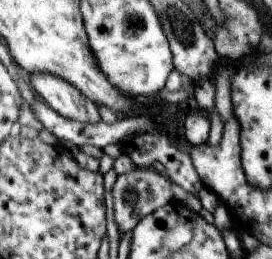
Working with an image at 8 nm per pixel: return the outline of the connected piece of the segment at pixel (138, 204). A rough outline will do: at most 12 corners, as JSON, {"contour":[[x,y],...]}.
{"contour":[[153,169],[117,174],[110,190],[118,233],[172,201]]}

